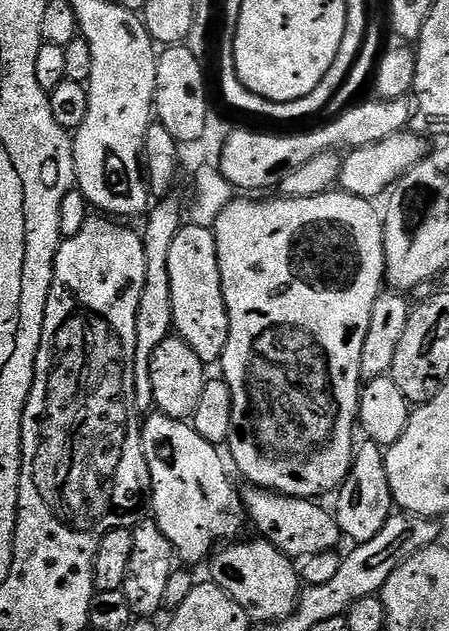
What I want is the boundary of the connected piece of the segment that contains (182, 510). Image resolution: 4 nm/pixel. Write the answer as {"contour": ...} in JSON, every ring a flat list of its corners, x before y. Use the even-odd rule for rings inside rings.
{"contour":[[159,414,143,421,140,437,152,479,150,512,158,530,166,534,177,561,200,564,205,559,205,563,218,546,245,535,244,501,228,477,229,465,217,445,208,444,191,423]]}

